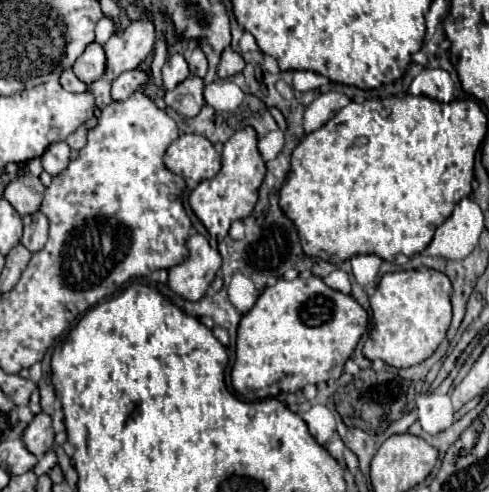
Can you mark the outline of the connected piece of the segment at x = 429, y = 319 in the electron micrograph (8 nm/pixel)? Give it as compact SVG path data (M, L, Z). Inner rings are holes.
M400 270L384 274L370 298L374 324L364 344L364 356L368 360L380 358L394 368L410 368L430 358L446 338L450 326L450 292L450 278L438 270Z

